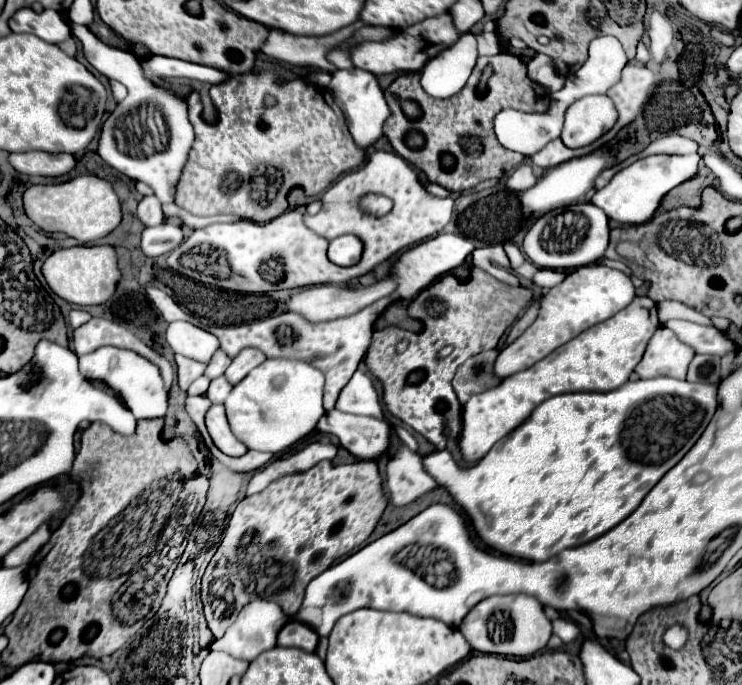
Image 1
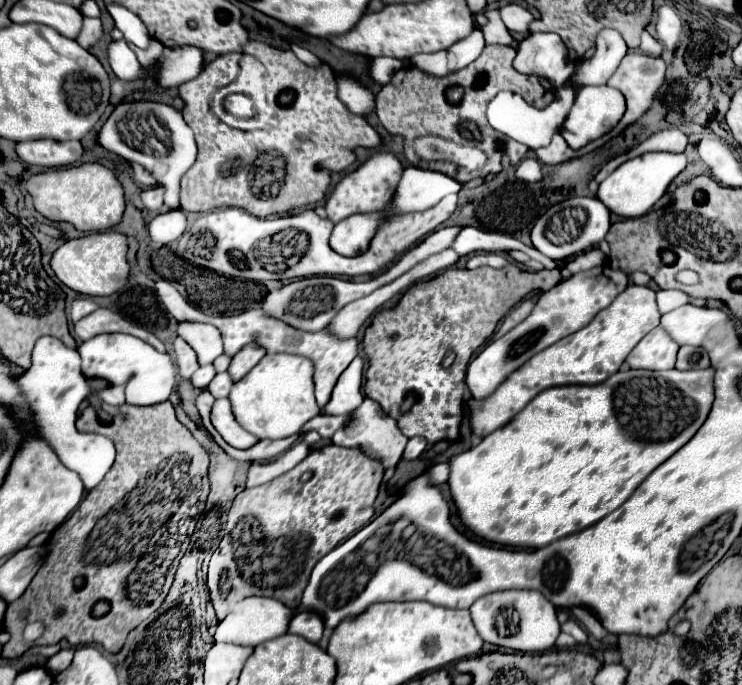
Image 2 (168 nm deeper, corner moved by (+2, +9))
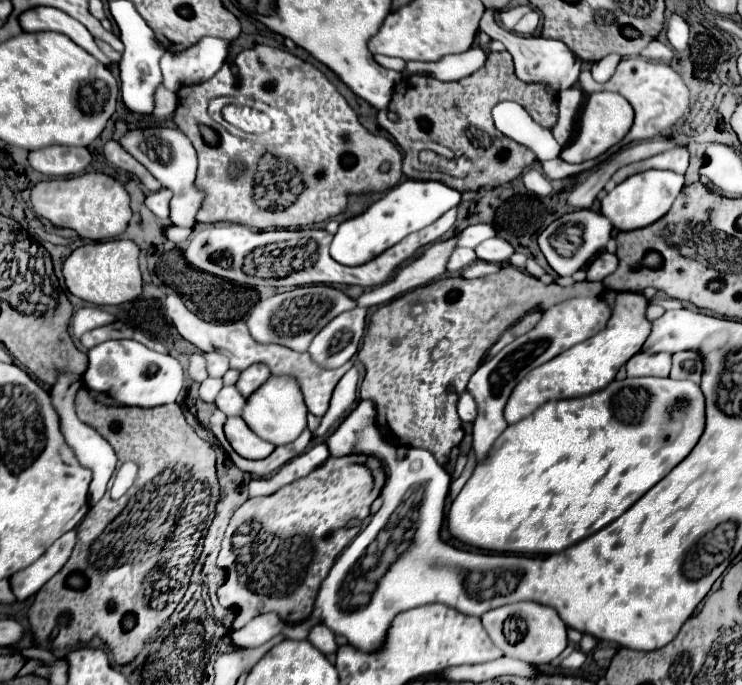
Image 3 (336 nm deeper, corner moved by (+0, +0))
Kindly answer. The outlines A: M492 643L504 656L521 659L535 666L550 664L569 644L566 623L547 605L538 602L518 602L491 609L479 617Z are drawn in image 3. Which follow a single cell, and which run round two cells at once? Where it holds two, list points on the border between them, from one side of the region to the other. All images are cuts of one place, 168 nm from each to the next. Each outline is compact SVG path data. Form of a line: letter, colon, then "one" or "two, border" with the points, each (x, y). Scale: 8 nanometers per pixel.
A: one

